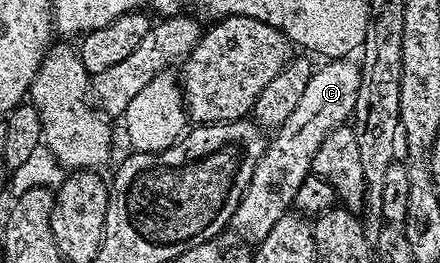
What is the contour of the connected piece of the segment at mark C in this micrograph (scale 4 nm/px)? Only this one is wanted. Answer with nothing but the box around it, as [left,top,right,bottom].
[231,60,361,243]

